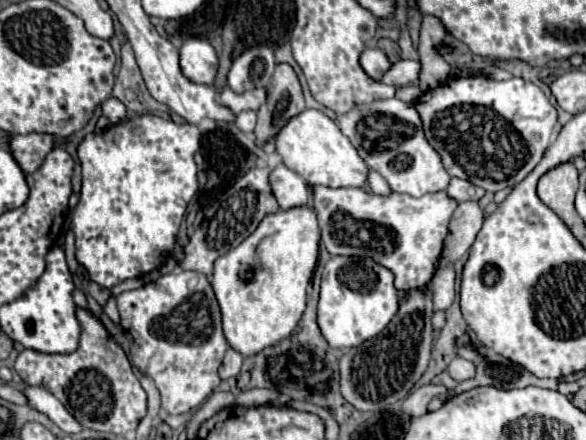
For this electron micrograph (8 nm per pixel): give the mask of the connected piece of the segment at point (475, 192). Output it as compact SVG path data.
M451 178L451 184L447 186L447 194L457 200L457 202L467 202L467 200L481 200L481 196L485 194L483 188L479 186L471 186L471 182L467 180L459 180L459 178Z

